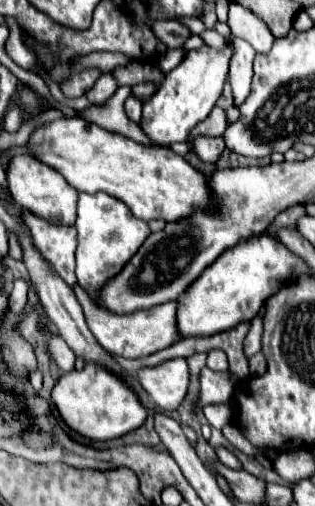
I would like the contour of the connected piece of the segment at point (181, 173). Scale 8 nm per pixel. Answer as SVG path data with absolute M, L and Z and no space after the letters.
M55 119L37 127L27 143L37 161L59 171L79 193L107 193L121 199L137 219L177 221L193 213L193 205L203 209L211 203L211 191L205 177L169 147L145 147L133 139L111 133L85 119Z

